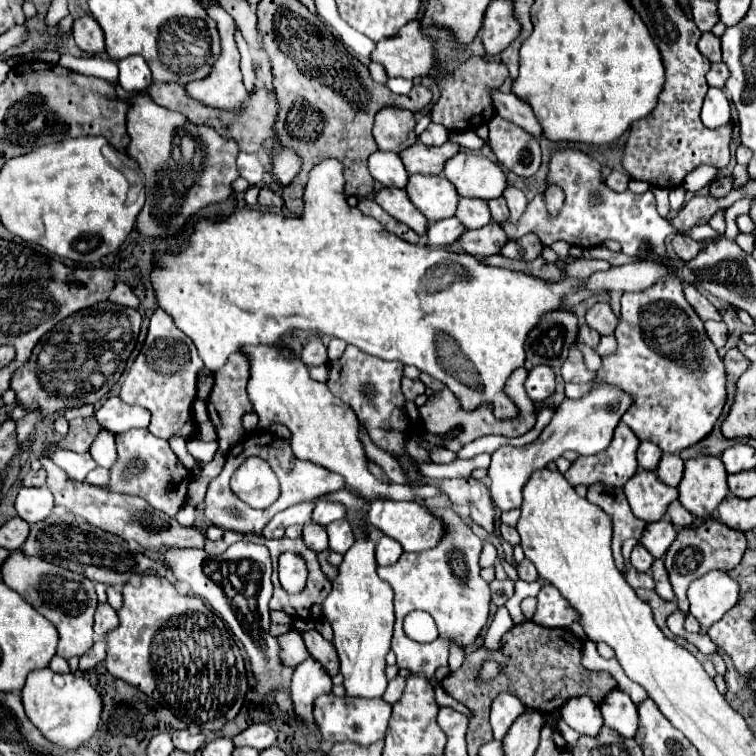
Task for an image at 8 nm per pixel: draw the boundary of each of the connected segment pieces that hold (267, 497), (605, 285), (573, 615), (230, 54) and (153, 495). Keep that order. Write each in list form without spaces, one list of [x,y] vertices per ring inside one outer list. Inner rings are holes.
[[[251,457],[233,473],[231,479],[233,493],[253,509],[265,509],[273,505],[281,493],[277,477],[273,475],[269,463]]]
[[[323,159],[309,173],[303,217],[287,219],[269,211],[245,207],[221,223],[201,219],[187,249],[181,249],[179,255],[159,257],[157,269],[151,273],[151,285],[159,307],[173,317],[187,337],[191,337],[209,371],[221,369],[227,357],[243,343],[277,343],[283,333],[291,329],[319,331],[357,345],[361,351],[377,355],[379,359],[395,359],[429,373],[459,399],[465,411],[475,411],[489,403],[495,419],[517,419],[519,409],[503,387],[509,375],[525,365],[525,339],[545,313],[563,307],[563,297],[579,289],[591,293],[645,291],[653,283],[669,277],[671,271],[671,267],[663,263],[643,259],[593,273],[587,279],[563,277],[549,281],[521,271],[491,267],[469,253],[453,253],[445,247],[413,245],[399,239],[373,217],[349,207],[343,185],[341,163],[337,159]],[[467,365],[473,369],[469,385],[463,377],[467,375]]]
[[[545,583],[537,595],[535,623],[543,627],[569,627],[579,619],[579,613],[569,605],[569,601],[551,583]]]
[[[221,5],[207,7],[207,11],[209,11],[209,17],[213,17],[217,21],[223,51],[221,51],[221,57],[217,59],[217,67],[213,67],[213,75],[209,75],[209,79],[203,79],[201,83],[189,83],[185,89],[189,91],[189,95],[193,95],[193,99],[199,99],[205,105],[225,109],[225,111],[241,111],[243,101],[247,99],[247,89],[243,85],[243,77],[239,71],[239,51],[237,51],[235,37],[233,37],[235,35],[235,21]]]
[[[129,429],[123,433],[115,435],[115,445],[117,445],[117,461],[115,465],[109,469],[109,483],[105,485],[105,489],[109,491],[117,491],[117,493],[125,493],[125,495],[135,495],[145,499],[147,503],[151,503],[155,509],[163,511],[169,517],[175,517],[177,511],[185,505],[187,501],[187,487],[193,479],[193,473],[185,469],[185,465],[177,459],[177,455],[171,451],[169,443],[165,439],[159,439],[155,435],[151,435],[147,429]],[[133,459],[141,459],[147,463],[145,471],[139,473],[133,481],[121,481],[121,471],[123,467],[133,461]]]

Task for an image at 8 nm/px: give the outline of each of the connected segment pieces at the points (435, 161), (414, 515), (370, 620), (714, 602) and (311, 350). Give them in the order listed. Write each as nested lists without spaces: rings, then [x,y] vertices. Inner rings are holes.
[[[417,141],[413,147],[409,147],[407,151],[401,153],[401,159],[405,163],[405,169],[409,171],[409,175],[439,175],[447,163],[447,159],[451,159],[453,155],[459,153],[459,145],[457,143],[443,143],[441,147],[427,147],[421,141]]]
[[[373,501],[367,511],[367,521],[379,527],[385,535],[397,539],[407,553],[419,553],[431,547],[437,547],[445,537],[445,527],[425,505],[417,501]]]
[[[359,537],[343,555],[339,577],[323,603],[323,617],[333,627],[333,645],[341,659],[347,697],[381,697],[387,687],[385,655],[393,637],[393,589],[377,575],[375,541]]]
[[[715,569],[693,581],[687,597],[691,603],[691,615],[703,629],[709,629],[739,601],[739,583],[729,577],[727,571]]]
[[[307,343],[301,351],[301,359],[309,367],[315,367],[319,363],[327,363],[327,347],[323,343]]]

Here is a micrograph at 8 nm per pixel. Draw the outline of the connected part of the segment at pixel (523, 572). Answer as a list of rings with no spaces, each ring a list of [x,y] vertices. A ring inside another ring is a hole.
[[[523,559],[519,565],[517,565],[517,573],[521,579],[525,581],[537,581],[539,579],[539,573],[535,571],[535,565],[529,561],[529,559]]]

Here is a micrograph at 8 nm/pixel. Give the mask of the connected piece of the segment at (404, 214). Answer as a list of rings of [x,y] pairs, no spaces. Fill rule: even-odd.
[[[381,189],[375,195],[375,203],[379,203],[391,217],[395,217],[397,221],[405,223],[407,227],[411,227],[417,235],[425,237],[429,221],[425,219],[425,215],[421,215],[415,205],[409,201],[407,191],[397,191],[397,189]]]

